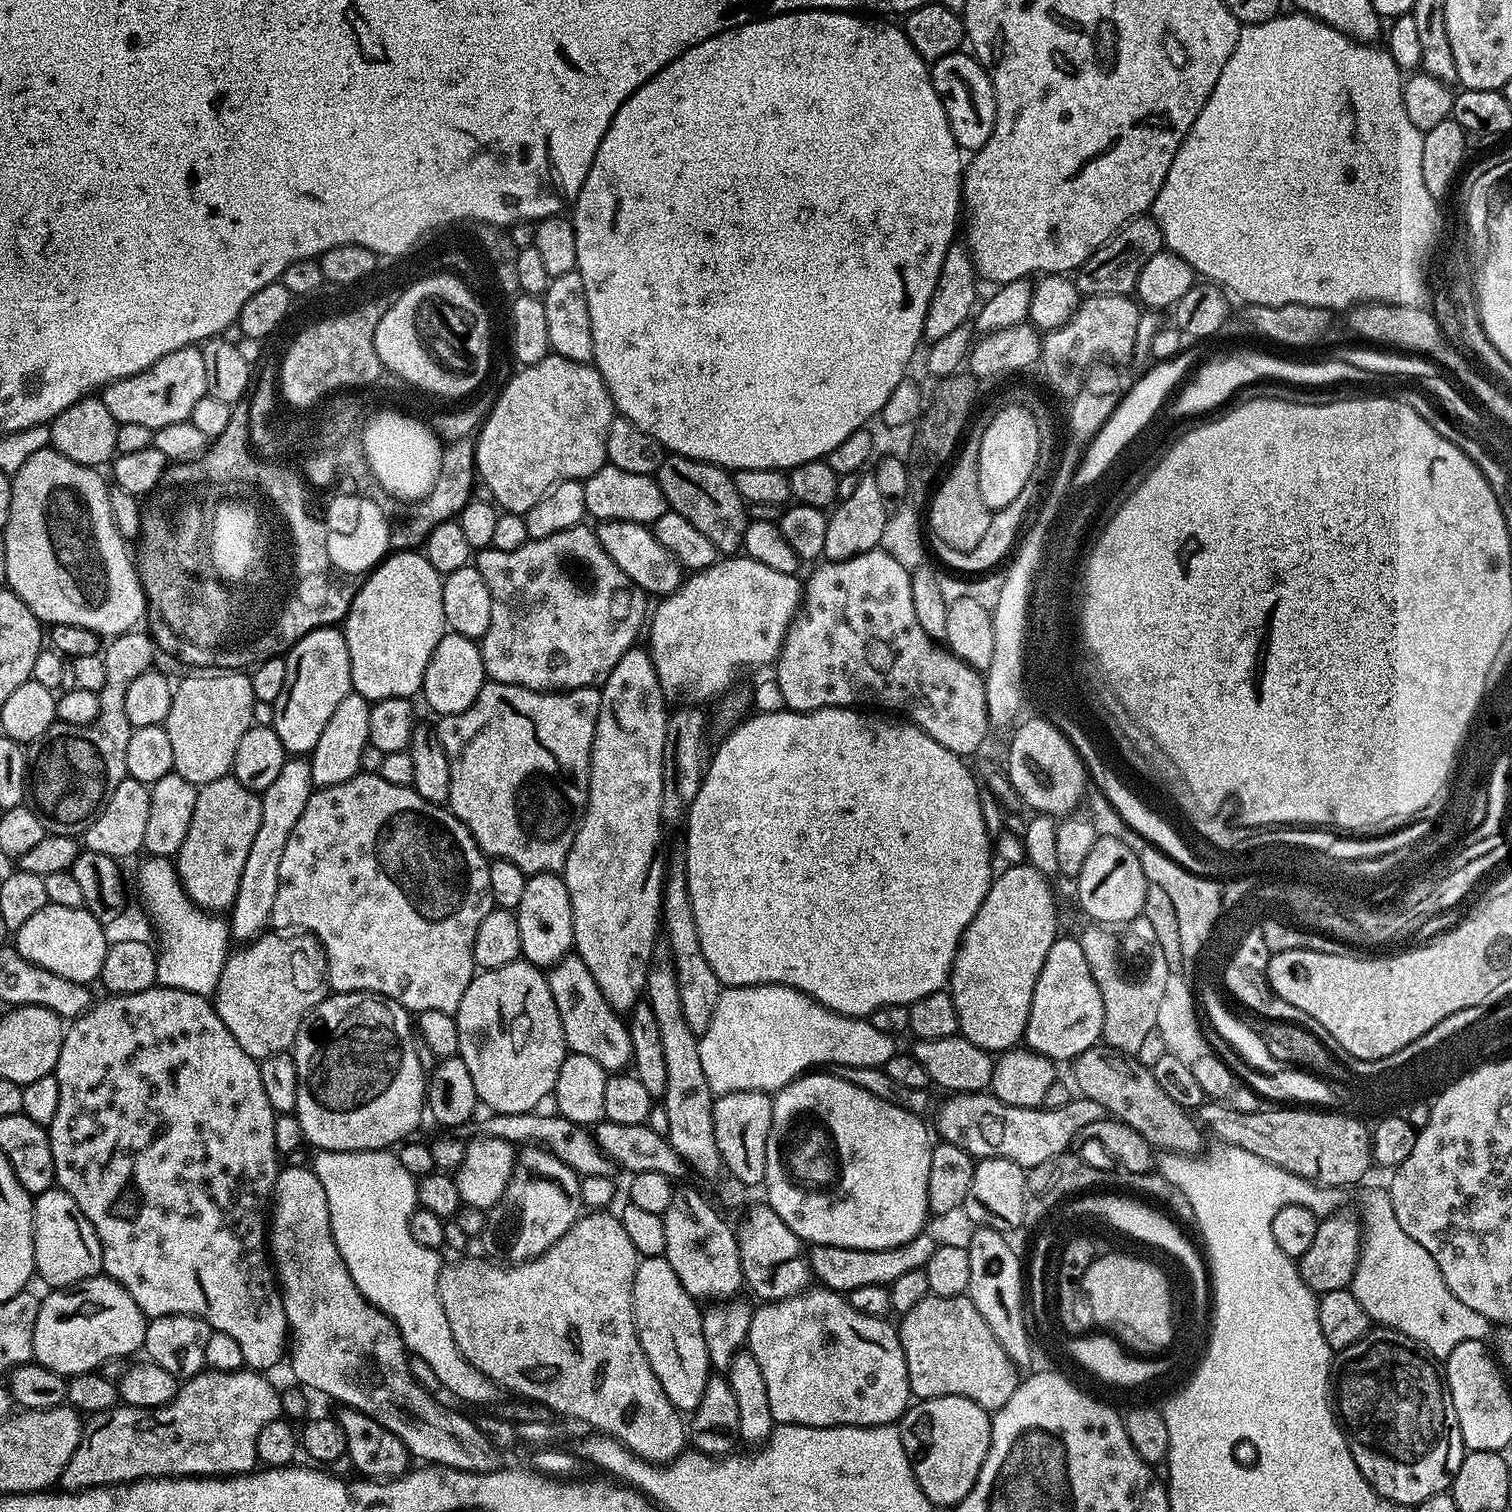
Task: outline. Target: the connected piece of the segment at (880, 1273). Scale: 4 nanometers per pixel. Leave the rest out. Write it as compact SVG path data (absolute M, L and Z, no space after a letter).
M921 1234L910 1238L902 1246L890 1250L850 1250L846 1246L822 1246L817 1244L807 1249L808 1269L812 1271L812 1280L817 1285L829 1288L831 1292L847 1294L858 1290L858 1286L891 1286L895 1280L902 1278L902 1274L910 1274L910 1270L918 1270L927 1264L938 1247L938 1240L929 1234Z

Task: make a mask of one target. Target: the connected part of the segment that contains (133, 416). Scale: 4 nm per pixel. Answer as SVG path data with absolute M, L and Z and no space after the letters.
M196 346L174 350L174 354L158 358L154 366L133 376L116 380L102 389L106 410L110 410L117 425L135 422L137 426L150 426L153 430L170 426L170 422L189 419L198 398L207 395L206 368L202 363L200 348Z

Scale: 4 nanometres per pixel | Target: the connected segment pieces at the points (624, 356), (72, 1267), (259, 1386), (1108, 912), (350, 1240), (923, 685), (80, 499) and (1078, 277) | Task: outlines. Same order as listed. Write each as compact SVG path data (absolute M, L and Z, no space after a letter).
M806 8L806 9L804 9L804 11L802 11L802 12L781 12L781 13L780 13L780 15L778 15L778 16L765 16L765 17L763 17L763 18L761 18L761 19L758 19L758 20L752 20L752 21L750 21L750 23L749 23L749 24L740 24L740 25L739 25L739 26L738 26L738 27L737 27L737 28L731 28L731 29L730 29L730 30L726 30L726 31L725 31L725 32L719 32L719 33L718 33L718 34L714 34L714 35L713 35L713 36L711 36L711 37L710 37L710 38L706 38L706 42L698 42L698 43L697 43L697 44L695 44L695 45L694 45L694 46L690 46L690 47L689 47L689 48L688 48L688 49L686 49L686 50L685 50L685 52L683 52L683 54L681 54L681 56L679 56L679 57L678 57L678 58L674 58L674 62L670 62L670 63L669 63L669 64L668 64L668 65L666 65L666 66L665 66L665 67L664 67L664 68L663 68L663 69L662 69L662 70L661 70L661 72L659 72L659 73L658 73L658 75L656 75L656 76L655 76L655 77L654 77L654 78L650 78L650 79L649 79L649 80L648 80L648 81L646 81L646 83L644 83L644 85L643 85L643 86L641 86L641 88L640 88L640 89L639 89L639 90L637 90L637 92L635 92L635 93L634 93L634 95L633 95L633 96L632 96L632 97L630 97L630 98L629 98L629 99L628 99L628 101L626 101L626 103L624 103L624 105L622 105L622 106L621 106L621 107L620 107L620 109L619 109L619 110L618 110L618 114L614 114L614 118L613 118L613 119L612 119L612 121L611 121L611 122L610 122L610 126L609 126L609 127L608 127L608 129L607 129L607 130L606 130L606 134L605 134L605 135L604 135L604 137L603 137L603 138L602 138L602 142L601 142L601 143L600 143L600 145L599 145L599 146L598 146L598 154L594 154L594 162L593 162L593 163L592 163L592 165L591 165L591 166L590 166L590 170L589 170L589 171L588 171L588 173L587 173L587 174L586 174L586 182L585 182L585 183L584 183L584 185L583 185L583 186L582 186L582 190L581 190L581 191L580 191L580 192L579 192L579 193L578 193L578 195L576 195L576 199L575 199L575 201L574 201L574 207L573 207L573 208L572 208L572 209L571 209L571 212L570 212L570 219L571 219L571 221L572 221L572 226L573 226L573 229L574 229L574 231L575 231L575 232L576 232L576 236L577 236L577 262L576 262L576 266L575 266L575 271L577 271L577 272L579 272L579 273L580 273L580 277L581 277L581 278L582 278L582 286L586 286L586 302L587 302L587 303L588 303L588 305L589 305L589 306L590 306L590 326L591 326L591 327L592 327L592 333L593 333L593 334L594 334L594 354L593 354L593 355L592 355L592 360L593 360L593 361L594 361L594 367L595 367L595 368L597 368L597 369L598 369L598 370L599 370L599 372L600 372L600 377L601 377L601 378L602 378L602 379L603 379L603 380L604 380L604 385L605 385L605 386L607 386L607 387L608 387L608 393L609 393L609 394L610 394L610 398L611 398L611 399L612 399L612 407L613 407L613 409L615 409L615 411L616 411L616 412L617 412L617 413L619 413L619 415L622 415L622 416L624 416L624 417L626 417L626 419L627 419L627 420L629 420L629 421L630 421L630 422L634 422L634 426L638 426L638 430L646 430L646 434L650 434L650 438L654 438L654 439L655 439L655 440L657 440L657 441L658 441L658 443L659 443L659 444L660 444L660 445L662 445L662 447L664 447L664 448L665 448L665 449L666 449L666 450L667 450L667 451L668 451L668 452L669 452L669 453L672 453L672 454L675 454L675 455L677 455L677 456L685 456L685 457L686 457L686 458L690 458L690 459L691 459L691 460L700 460L700 461L702 461L702 463L703 463L703 464L717 464L717 466L719 466L719 467L720 467L720 468L722 468L722 469L725 469L725 470L770 470L770 469L771 469L771 468L779 468L779 469L781 469L781 470L791 470L791 469L792 469L792 468L793 468L793 467L794 467L794 466L802 466L802 462L814 462L814 461L815 461L815 460L823 460L823 459L825 459L825 458L826 458L826 457L828 457L828 455L829 455L829 454L830 454L830 450L834 450L834 446L839 446L839 444L841 444L841 443L842 443L842 441L843 441L843 440L844 440L844 439L845 439L845 438L850 438L850 434L854 434L854 433L855 433L855 432L857 432L857 431L858 431L858 429L859 429L859 428L863 428L863 427L865 427L865 425L867 425L867 424L868 424L868 423L869 423L869 422L868 422L868 421L867 421L867 420L872 420L872 419L874 419L874 420L876 420L876 419L877 419L877 417L879 417L879 416L880 416L880 415L881 415L881 412L882 412L882 410L883 410L883 408L884 408L884 407L885 407L885 406L886 406L886 404L887 404L887 400L888 400L888 399L889 399L889 398L890 398L890 396L891 396L891 395L894 395L894 393L895 393L895 390L896 390L896 388L899 388L899 387L901 387L901 385L903 385L903 384L904 384L904 383L905 383L905 381L903 381L903 380L904 380L904 375L906 375L906 374L907 374L907 372L908 372L908 363L910 363L910 362L911 362L911 360L912 360L912 355L914 355L914 354L915 354L915 352L916 352L916 347L918 347L918 346L919 346L919 344L922 344L922 341L923 341L923 340L924 340L924 323L925 323L925 322L926 322L926 310L927 310L927 309L928 309L928 307L929 307L929 306L930 306L930 298L931 298L931 297L932 297L932 295L933 295L933 294L934 294L934 290L935 290L935 289L936 289L936 283L937 283L937 282L938 282L938 278L939 278L939 277L940 277L940 271L941 271L941 270L942 270L942 262L943 262L943 261L944 261L944 259L945 259L945 258L946 258L946 250L947 250L947 249L948 249L948 247L950 247L950 245L951 245L951 244L952 244L952 243L953 243L953 242L954 242L954 241L955 241L955 240L956 240L956 239L957 239L957 236L956 236L956 219L958 219L958 218L959 218L959 216L960 216L960 219L961 219L961 216L962 216L962 160L961 160L961 164L960 164L960 155L962 155L962 149L961 149L961 147L960 147L960 145L959 145L959 144L957 144L957 143L956 143L956 139L955 139L955 138L954 138L954 134L953 134L953 133L952 133L952 131L951 131L951 130L950 130L950 122L949 122L949 121L948 121L948 119L947 119L947 118L946 118L946 110L945 110L945 109L944 109L944 107L943 107L943 106L942 106L942 102L941 102L941 101L940 101L940 99L939 99L939 98L938 98L938 94L937 94L937 93L936 93L936 91L935 91L935 90L934 90L934 86L933 86L933 85L932 85L932 73L931 73L931 71L930 71L930 68L929 68L929 65L928 65L928 64L927 64L927 63L926 63L926 62L925 62L925 60L923 60L923 58L921 58L921 56L920 56L920 55L919 55L919 54L918 54L918 50L914 50L914 46L913 46L913 45L912 45L912 44L911 44L911 42L909 42L909 41L908 41L908 36L907 36L907 35L906 35L906 34L905 34L905 33L904 33L904 29L903 29L903 27L900 27L900 26L897 26L897 25L896 25L896 28L895 28L895 26L894 26L894 25L892 25L892 24L884 24L884 25L882 25L882 26L881 26L881 28L879 28L879 26L878 26L878 25L876 25L876 24L871 24L871 22L870 22L870 21L868 21L868 20L863 20L863 18L864 18L864 19L868 19L868 18L865 18L865 17L864 17L864 16L863 16L863 15L860 15L860 14L853 14L853 13L852 13L852 12L851 12L851 11L848 11L848 10L829 10L829 9L826 9L826 8Z
M59 1186L39 1193L32 1201L32 1237L34 1238L35 1275L41 1276L52 1290L67 1290L97 1275L98 1260L84 1241L85 1229L80 1229L76 1204Z
M205 1370L199 1372L196 1376L191 1376L189 1380L183 1381L176 1389L176 1397L164 1404L161 1408L151 1410L141 1410L138 1408L129 1408L127 1406L117 1406L108 1409L107 1412L101 1412L91 1417L92 1425L85 1427L80 1433L80 1441L70 1454L70 1462L62 1470L58 1484L66 1492L85 1492L87 1488L107 1488L114 1484L131 1484L133 1480L155 1480L157 1478L229 1478L242 1476L251 1473L257 1467L256 1459L256 1439L258 1434L262 1434L262 1426L274 1422L280 1415L280 1402L277 1389L272 1389L266 1381L263 1380L261 1373L256 1370L241 1370L239 1372L214 1372Z
M1100 836L1096 839L1090 854L1086 854L1086 862L1082 862L1082 870L1075 877L1074 884L1076 900L1089 916L1089 921L1097 924L1130 922L1144 911L1148 879L1146 874L1142 874L1142 866L1138 866L1134 850L1118 842L1118 838Z
M381 1150L379 1152L317 1151L315 1155L316 1157L310 1161L310 1167L313 1174L318 1178L318 1182L322 1184L322 1190L326 1190L326 1206L330 1208L330 1230L332 1231L332 1237L336 1243L338 1254L342 1258L342 1262L350 1274L350 1278L354 1282L354 1286L364 1295L365 1300L367 1300L372 1307L376 1308L380 1313L383 1313L395 1324L396 1329L400 1331L400 1338L404 1343L405 1349L407 1349L415 1359L426 1362L426 1366L430 1366L430 1370L434 1372L434 1378L438 1378L441 1389L443 1389L445 1393L448 1391L450 1395L457 1396L458 1399L465 1400L468 1404L489 1403L488 1405L491 1405L493 1401L497 1399L497 1397L495 1398L496 1392L498 1393L497 1385L493 1384L488 1377L483 1376L473 1364L469 1364L468 1361L460 1355L458 1346L454 1342L454 1334L450 1334L450 1326L446 1322L446 1314L442 1310L442 1302L438 1294L438 1278L442 1271L442 1263L440 1264L441 1253L435 1248L418 1246L418 1242L414 1242L414 1238L410 1238L410 1226L408 1223L412 1215L416 1213L418 1207L418 1201L416 1199L417 1177L412 1176L409 1170L403 1168L399 1162L397 1153L392 1150Z
M881 547L871 548L866 554L858 554L849 560L837 560L835 562L824 562L812 572L812 577L803 585L804 598L802 607L796 614L796 619L788 627L788 633L784 639L784 645L780 655L776 657L774 665L774 679L778 690L782 690L785 709L794 712L817 712L819 708L851 708L853 706L868 706L873 704L873 709L883 710L888 714L899 714L907 718L911 723L917 724L923 732L930 734L934 742L946 746L954 754L962 758L968 758L971 752L979 753L984 739L990 733L990 725L987 716L986 690L984 689L985 677L977 669L971 668L966 662L962 662L948 651L947 647L941 646L937 641L931 640L922 630L918 623L918 614L914 614L914 598L912 597L912 572L908 571L896 558L883 551Z
M49 446L38 450L38 454L30 454L30 458L26 458L26 462L22 462L18 471L11 473L10 518L2 530L2 536L4 536L2 547L6 550L6 574L3 579L12 593L18 598L22 598L22 602L26 602L28 609L45 625L82 626L94 633L95 636L111 638L120 636L123 632L133 631L139 625L136 623L139 620L141 623L145 619L146 595L144 596L144 592L146 592L146 588L138 579L137 565L134 563L133 553L128 553L129 541L124 540L122 534L118 534L118 526L114 526L114 514L110 514L110 498L108 497L109 481L107 479L104 481L96 472L99 471L95 467L74 462Z
M1147 215L1129 220L1107 244L1103 244L1075 273L1076 288L1084 296L1126 296L1135 289L1138 274L1154 254L1164 248L1156 221Z

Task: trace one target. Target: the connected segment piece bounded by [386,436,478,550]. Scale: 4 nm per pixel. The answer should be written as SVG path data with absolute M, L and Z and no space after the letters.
M472 436L449 443L440 459L440 473L428 496L419 502L400 508L388 508L389 546L392 550L416 550L430 538L430 530L447 520L456 520L468 501L473 499L473 488L478 483L476 471L476 442Z

